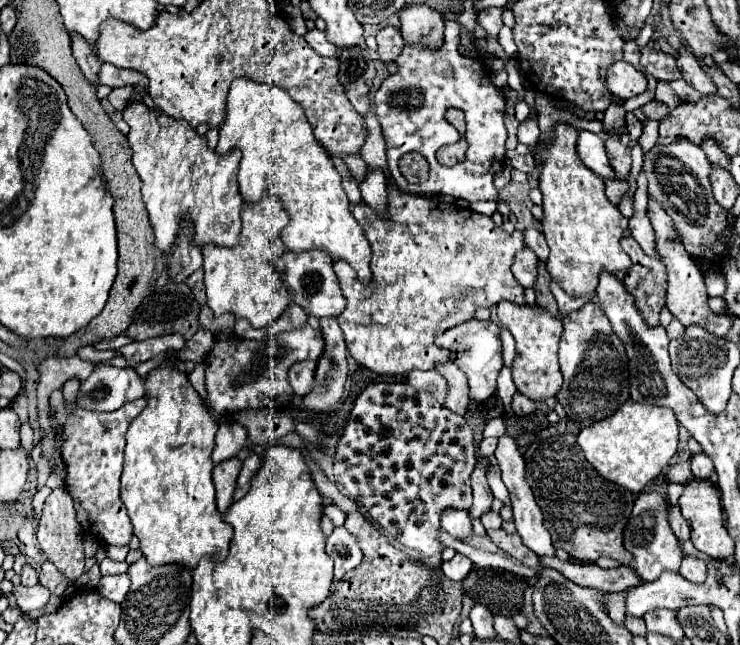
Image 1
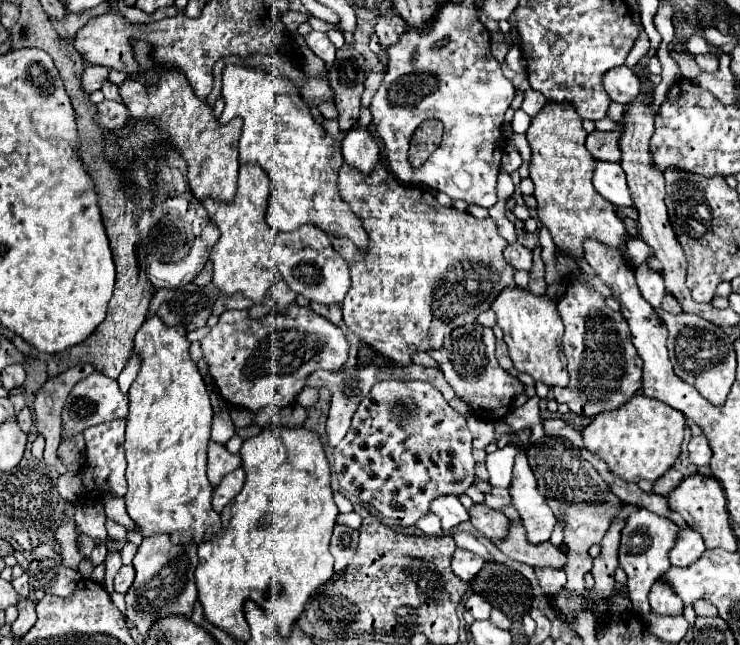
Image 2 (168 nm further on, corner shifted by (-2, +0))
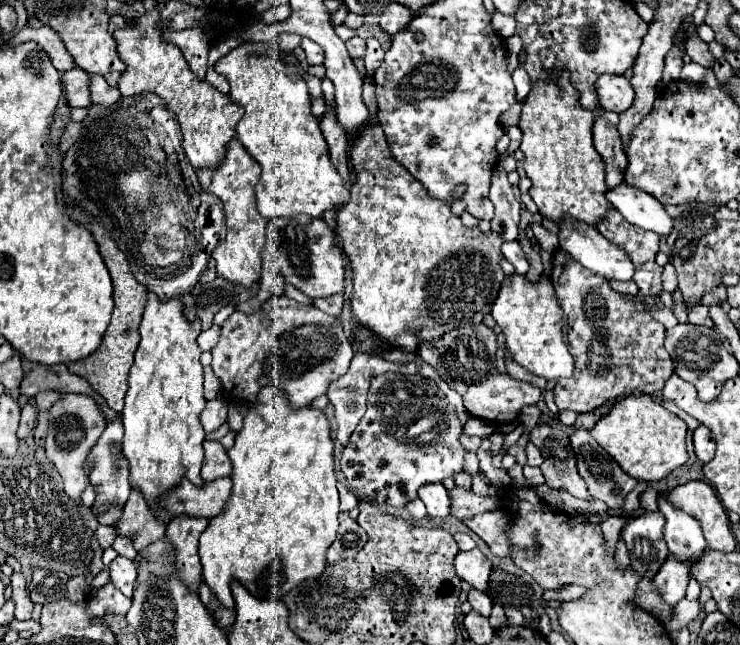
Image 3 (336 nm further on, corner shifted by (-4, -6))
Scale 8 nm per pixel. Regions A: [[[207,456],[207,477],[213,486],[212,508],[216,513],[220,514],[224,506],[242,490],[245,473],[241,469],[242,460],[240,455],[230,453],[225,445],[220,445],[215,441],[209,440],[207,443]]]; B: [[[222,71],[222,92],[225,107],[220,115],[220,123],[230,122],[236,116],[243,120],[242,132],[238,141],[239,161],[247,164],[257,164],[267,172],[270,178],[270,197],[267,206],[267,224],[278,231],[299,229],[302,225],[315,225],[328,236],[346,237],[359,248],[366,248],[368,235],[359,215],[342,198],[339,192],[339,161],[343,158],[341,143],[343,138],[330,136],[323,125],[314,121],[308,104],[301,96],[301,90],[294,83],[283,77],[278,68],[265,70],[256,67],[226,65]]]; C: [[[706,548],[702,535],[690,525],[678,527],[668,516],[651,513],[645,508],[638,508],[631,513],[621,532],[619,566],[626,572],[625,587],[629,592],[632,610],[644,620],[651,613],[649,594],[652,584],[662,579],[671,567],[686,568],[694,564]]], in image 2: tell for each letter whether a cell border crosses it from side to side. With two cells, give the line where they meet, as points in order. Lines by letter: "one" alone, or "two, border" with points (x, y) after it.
A: two, border (240, 468), (235, 468), (228, 472), (213, 487)
B: one
C: two, border (678, 527), (674, 544), (668, 553), (671, 566)

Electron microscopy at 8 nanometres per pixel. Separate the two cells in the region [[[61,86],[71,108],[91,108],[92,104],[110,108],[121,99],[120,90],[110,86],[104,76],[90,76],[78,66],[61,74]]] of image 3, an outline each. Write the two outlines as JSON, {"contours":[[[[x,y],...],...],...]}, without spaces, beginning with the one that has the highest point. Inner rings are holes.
{"contours":[[[[78,66],[61,74],[61,86],[64,88],[69,107],[91,108],[93,103],[90,95],[90,82],[90,74]]],[[[94,74],[91,76],[90,95],[93,104],[103,107],[113,107],[121,99],[117,86],[110,86],[104,76]]]]}

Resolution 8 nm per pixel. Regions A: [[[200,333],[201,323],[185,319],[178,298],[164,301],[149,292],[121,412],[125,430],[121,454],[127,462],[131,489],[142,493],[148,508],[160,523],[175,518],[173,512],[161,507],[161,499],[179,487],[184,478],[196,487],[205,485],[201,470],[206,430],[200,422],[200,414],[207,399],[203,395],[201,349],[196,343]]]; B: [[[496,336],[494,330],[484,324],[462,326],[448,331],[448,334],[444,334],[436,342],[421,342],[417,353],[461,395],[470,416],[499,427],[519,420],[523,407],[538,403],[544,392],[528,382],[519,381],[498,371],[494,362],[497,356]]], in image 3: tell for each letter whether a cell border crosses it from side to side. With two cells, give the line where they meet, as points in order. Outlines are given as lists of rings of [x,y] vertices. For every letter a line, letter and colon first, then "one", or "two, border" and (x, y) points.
A: one
B: one

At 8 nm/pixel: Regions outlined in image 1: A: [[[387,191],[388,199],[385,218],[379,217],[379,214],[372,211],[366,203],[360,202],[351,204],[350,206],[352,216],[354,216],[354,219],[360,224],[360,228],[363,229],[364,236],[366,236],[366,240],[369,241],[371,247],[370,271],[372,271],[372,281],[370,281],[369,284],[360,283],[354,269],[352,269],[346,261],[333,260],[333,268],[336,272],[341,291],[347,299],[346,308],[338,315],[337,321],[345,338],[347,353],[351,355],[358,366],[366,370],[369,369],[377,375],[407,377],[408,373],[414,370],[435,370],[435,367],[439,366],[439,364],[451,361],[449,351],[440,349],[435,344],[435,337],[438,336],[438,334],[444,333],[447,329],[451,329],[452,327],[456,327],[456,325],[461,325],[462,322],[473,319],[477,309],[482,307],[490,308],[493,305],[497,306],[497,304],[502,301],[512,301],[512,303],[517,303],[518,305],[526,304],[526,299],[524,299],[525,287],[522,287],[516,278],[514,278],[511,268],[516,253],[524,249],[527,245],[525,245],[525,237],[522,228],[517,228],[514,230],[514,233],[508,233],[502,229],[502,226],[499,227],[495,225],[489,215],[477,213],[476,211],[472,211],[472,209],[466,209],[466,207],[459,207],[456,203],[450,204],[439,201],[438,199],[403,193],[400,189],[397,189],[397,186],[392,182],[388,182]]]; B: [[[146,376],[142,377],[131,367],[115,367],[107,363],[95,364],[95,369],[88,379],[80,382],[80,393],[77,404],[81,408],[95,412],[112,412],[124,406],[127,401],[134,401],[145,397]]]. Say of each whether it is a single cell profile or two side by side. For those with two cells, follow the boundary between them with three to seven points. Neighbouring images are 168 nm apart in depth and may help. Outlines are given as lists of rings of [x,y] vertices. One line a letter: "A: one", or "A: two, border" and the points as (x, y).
A: one
B: one

